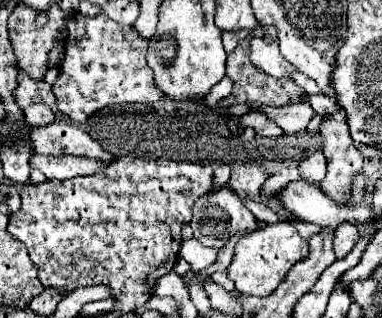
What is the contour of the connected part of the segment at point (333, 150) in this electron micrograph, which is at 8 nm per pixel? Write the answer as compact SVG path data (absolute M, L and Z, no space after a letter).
M340 108L338 112L334 114L326 114L324 116L324 122L320 124L320 130L318 134L322 136L322 152L328 160L328 174L326 178L320 182L320 190L332 198L334 202L338 204L348 204L350 200L350 180L354 174L358 174L362 170L362 154L358 152L358 148L354 146L352 138L350 138L350 132L348 132L348 124L346 124L346 112Z

